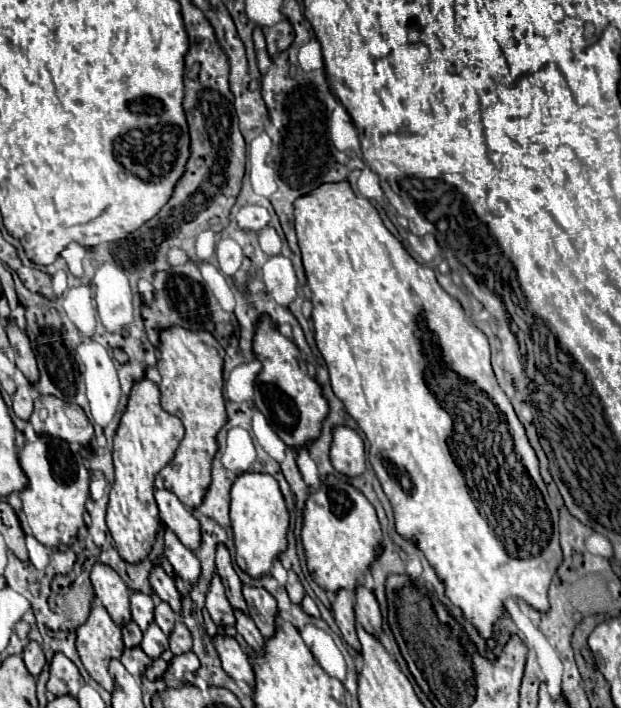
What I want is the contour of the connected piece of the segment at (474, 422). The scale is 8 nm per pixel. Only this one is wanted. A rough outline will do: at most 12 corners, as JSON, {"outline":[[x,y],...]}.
{"outline":[[346,180],[294,202],[334,394],[446,596],[548,610],[486,334]]}

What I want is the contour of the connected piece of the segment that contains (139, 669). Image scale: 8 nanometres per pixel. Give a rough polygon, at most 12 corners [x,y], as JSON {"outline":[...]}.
{"outline":[[124,648],[120,662],[132,676],[144,674],[150,658],[138,648]]}

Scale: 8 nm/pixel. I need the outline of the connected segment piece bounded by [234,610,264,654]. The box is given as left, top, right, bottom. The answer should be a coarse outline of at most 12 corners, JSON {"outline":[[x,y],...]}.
{"outline":[[234,610],[236,630],[258,654],[264,638],[248,614]]}

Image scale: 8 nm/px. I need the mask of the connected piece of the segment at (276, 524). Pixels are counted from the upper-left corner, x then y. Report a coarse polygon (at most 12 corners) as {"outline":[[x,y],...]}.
{"outline":[[240,474],[230,490],[236,564],[270,572],[290,522],[278,482]]}

